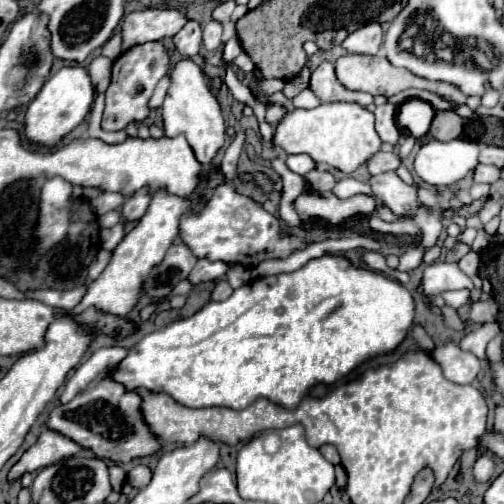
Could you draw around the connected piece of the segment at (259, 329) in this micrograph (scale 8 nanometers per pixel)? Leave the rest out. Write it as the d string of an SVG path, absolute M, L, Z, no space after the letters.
M325 255L321 259L311 259L307 265L303 265L301 269L293 271L293 273L281 273L281 275L273 275L273 277L263 277L257 281L251 281L239 289L233 291L233 295L225 301L211 301L207 303L203 309L199 309L195 315L187 317L187 319L179 319L163 329L157 329L149 335L145 335L135 347L131 347L127 351L127 355L123 357L123 361L117 365L117 369L111 373L111 377L115 381L119 381L121 385L125 385L127 389L147 389L151 393L167 393L171 395L177 403L185 405L185 407L229 407L229 409L245 409L247 403L259 399L259 397L267 397L269 401L275 401L287 409L293 409L303 395L317 383L335 383L341 377L345 377L347 373L351 373L357 365L361 365L363 361L381 355L381 353L389 353L393 351L407 335L407 331L413 327L413 317L415 317L415 305L413 305L413 297L411 293L397 281L387 279L385 275L377 273L377 271L369 271L369 269L359 269L355 267L349 259L345 257L335 257L335 255Z

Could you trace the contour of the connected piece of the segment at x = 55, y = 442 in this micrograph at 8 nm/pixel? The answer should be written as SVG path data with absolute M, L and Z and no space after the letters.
M45 429L39 435L39 441L29 451L25 451L21 461L11 469L9 481L15 481L25 471L37 471L37 469L43 469L43 465L53 465L55 461L61 461L63 457L73 457L79 451L81 447L73 439L53 429Z

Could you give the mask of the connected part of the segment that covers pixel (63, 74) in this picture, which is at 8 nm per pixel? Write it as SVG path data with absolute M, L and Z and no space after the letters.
M81 65L61 67L55 75L47 79L47 83L37 93L35 101L29 105L25 113L25 135L33 143L43 143L47 147L57 145L69 131L73 131L91 111L91 103L95 101L95 87L89 79L89 73Z

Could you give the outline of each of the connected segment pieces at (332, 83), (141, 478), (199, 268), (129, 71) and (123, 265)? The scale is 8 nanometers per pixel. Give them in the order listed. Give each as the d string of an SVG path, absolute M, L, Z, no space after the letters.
M325 61L321 63L313 73L311 73L311 83L309 89L325 103L329 101L347 101L347 103L359 103L359 105L369 105L373 103L373 95L369 93L355 93L345 89L337 77L335 77L335 65Z
M137 465L137 467L133 467L133 469L127 473L127 483L129 483L131 487L141 489L141 487L145 487L149 481L151 481L151 469L145 467L145 465Z
M199 259L195 269L191 271L189 279L193 285L203 283L203 281L217 281L225 275L227 263L225 261L209 261L209 259Z
M147 43L147 45L135 45L135 49L129 49L127 53L119 55L113 63L113 79L105 93L105 113L103 113L103 129L105 131L119 131L125 129L133 121L145 121L149 115L147 101L159 83L161 77L165 77L171 69L169 55L161 43Z
M155 193L155 197L151 199L151 205L147 209L147 213L121 239L121 243L117 245L117 249L115 249L109 265L105 267L105 271L93 283L89 283L87 295L73 309L73 313L81 313L87 307L95 307L99 311L113 313L113 315L123 315L123 317L129 315L129 311L143 297L143 293L139 293L139 289L143 287L143 277L147 277L147 273L151 273L151 269L155 265L159 265L159 261L163 261L163 257L165 257L171 241L179 235L179 227L177 227L179 217L193 203L195 203L193 199L167 197L167 193Z

